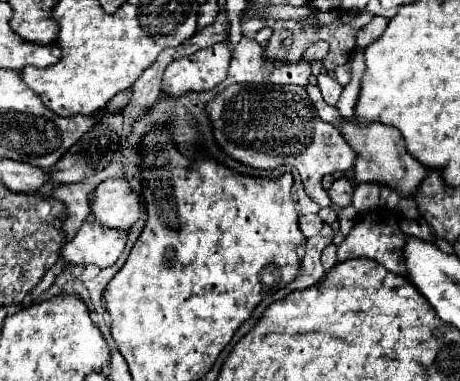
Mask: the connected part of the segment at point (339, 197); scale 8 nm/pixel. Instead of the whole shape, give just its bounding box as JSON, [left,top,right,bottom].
[327,177,353,207]

